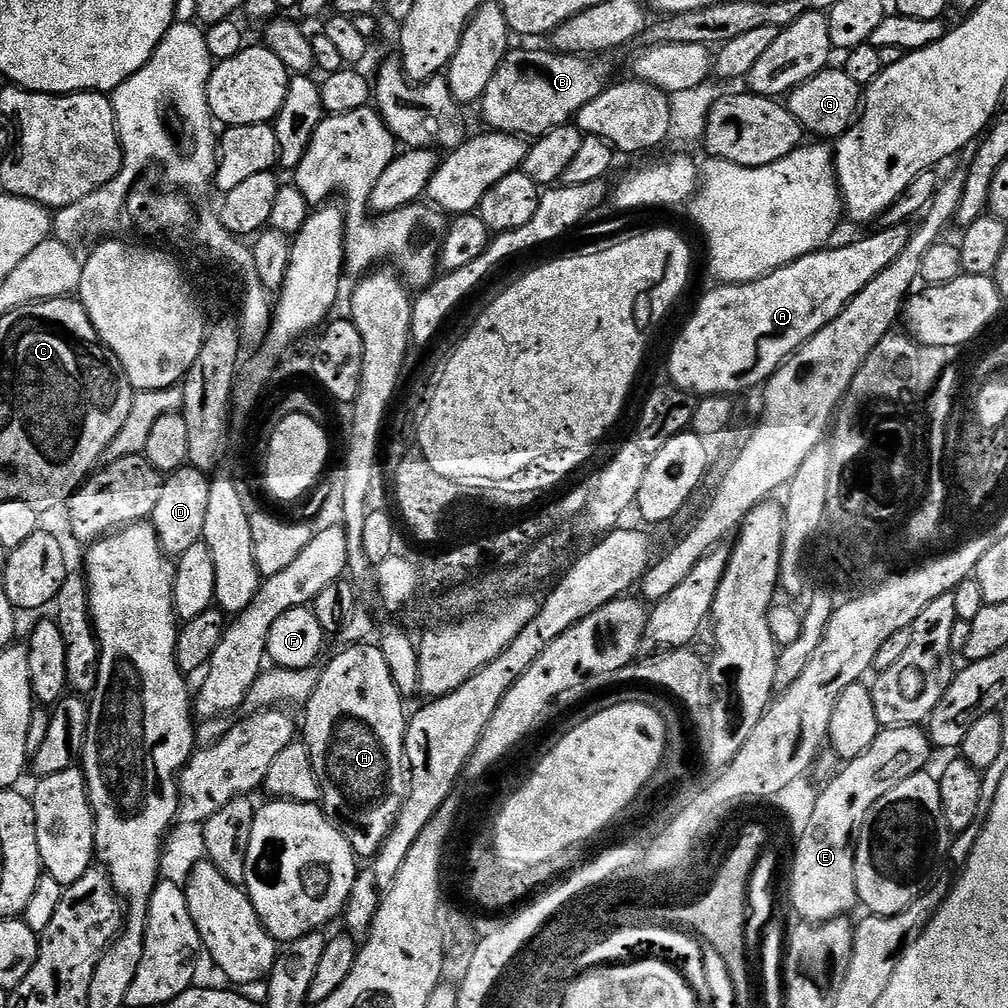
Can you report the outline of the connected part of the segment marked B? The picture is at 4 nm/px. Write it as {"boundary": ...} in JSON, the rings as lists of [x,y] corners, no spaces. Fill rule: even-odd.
{"boundary":[[[516,46],[505,54],[478,101],[478,108],[491,131],[525,138],[542,137],[558,126],[575,121],[582,106],[594,102],[594,98],[609,87],[608,68],[599,64],[599,59],[547,51]]]}

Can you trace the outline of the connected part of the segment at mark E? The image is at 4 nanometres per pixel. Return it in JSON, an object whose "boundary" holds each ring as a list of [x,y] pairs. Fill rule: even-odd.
{"boundary":[[[909,726],[907,728],[884,728],[874,742],[860,756],[847,761],[844,769],[837,771],[832,781],[823,789],[819,789],[819,796],[815,803],[814,814],[811,815],[810,826],[799,833],[796,844],[796,854],[792,864],[790,876],[790,902],[795,912],[808,922],[826,922],[848,911],[858,901],[855,890],[854,846],[852,837],[860,827],[864,816],[876,802],[888,791],[894,790],[904,779],[911,775],[925,771],[929,767],[928,752],[930,741],[928,733],[923,727]]]}

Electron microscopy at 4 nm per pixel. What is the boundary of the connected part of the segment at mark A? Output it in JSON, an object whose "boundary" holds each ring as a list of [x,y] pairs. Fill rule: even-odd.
{"boundary":[[[884,226],[881,232],[872,232],[853,244],[844,244],[841,248],[829,246],[809,256],[798,258],[792,264],[774,270],[761,280],[749,284],[720,284],[712,288],[700,300],[696,313],[688,320],[688,325],[680,332],[680,337],[672,344],[672,353],[668,356],[668,376],[675,387],[690,392],[697,397],[722,396],[732,392],[744,392],[747,388],[759,389],[782,367],[784,361],[796,349],[802,347],[811,336],[818,334],[854,297],[902,250],[906,250],[909,229],[904,226]]]}

